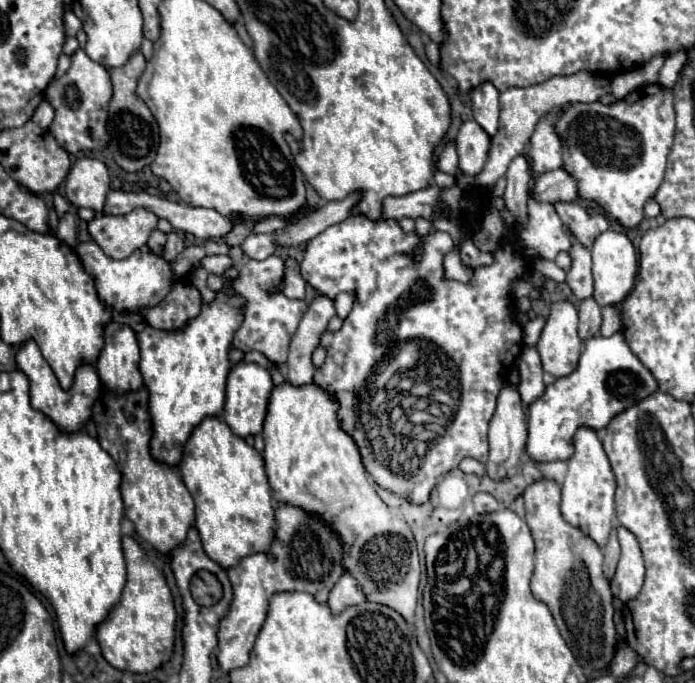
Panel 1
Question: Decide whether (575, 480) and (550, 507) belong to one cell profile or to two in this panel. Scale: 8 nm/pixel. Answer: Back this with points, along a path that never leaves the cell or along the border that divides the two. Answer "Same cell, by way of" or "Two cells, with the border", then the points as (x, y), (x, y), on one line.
Two cells, with the border (561, 486), (560, 509), (564, 519), (570, 525), (581, 529), (582, 533), (586, 534), (586, 537), (592, 539), (603, 550)

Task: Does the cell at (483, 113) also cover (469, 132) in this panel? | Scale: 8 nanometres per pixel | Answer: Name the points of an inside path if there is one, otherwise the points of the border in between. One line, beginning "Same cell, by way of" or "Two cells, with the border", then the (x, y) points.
Two cells, with the border (473, 119), (478, 122), (478, 125), (482, 126), (482, 129), (491, 138)

